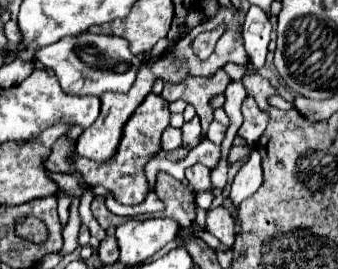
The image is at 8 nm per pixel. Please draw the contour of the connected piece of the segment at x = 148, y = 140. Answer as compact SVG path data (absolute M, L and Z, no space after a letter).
M151 92L141 102L141 106L135 110L135 114L129 118L129 122L125 124L123 138L121 138L121 144L119 144L117 154L115 154L113 160L109 160L105 164L97 164L97 162L75 156L75 166L83 174L85 182L91 184L91 186L109 188L115 194L115 200L121 202L121 204L139 204L139 202L143 202L145 194L149 192L143 166L155 152L159 152L159 148L161 148L159 138L161 138L161 132L169 126L169 114L171 114L169 112L169 102L161 94Z

